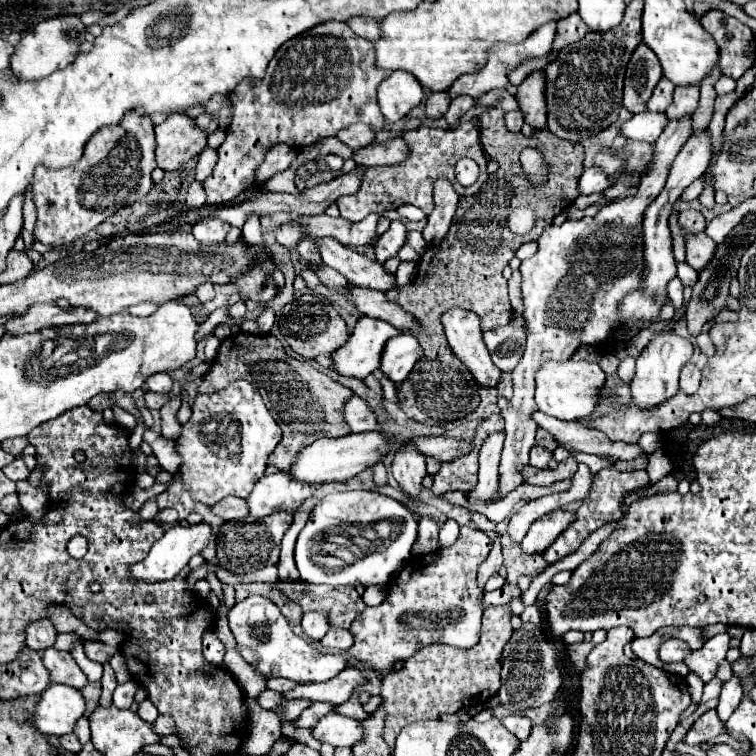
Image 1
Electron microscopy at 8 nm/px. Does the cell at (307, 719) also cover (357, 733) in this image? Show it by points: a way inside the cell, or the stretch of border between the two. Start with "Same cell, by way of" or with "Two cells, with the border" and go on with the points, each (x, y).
Two cells, with the border (312, 730), (314, 729), (314, 726), (317, 726), (317, 723), (323, 717), (326, 717), (327, 715), (330, 715), (331, 713), (335, 712)

